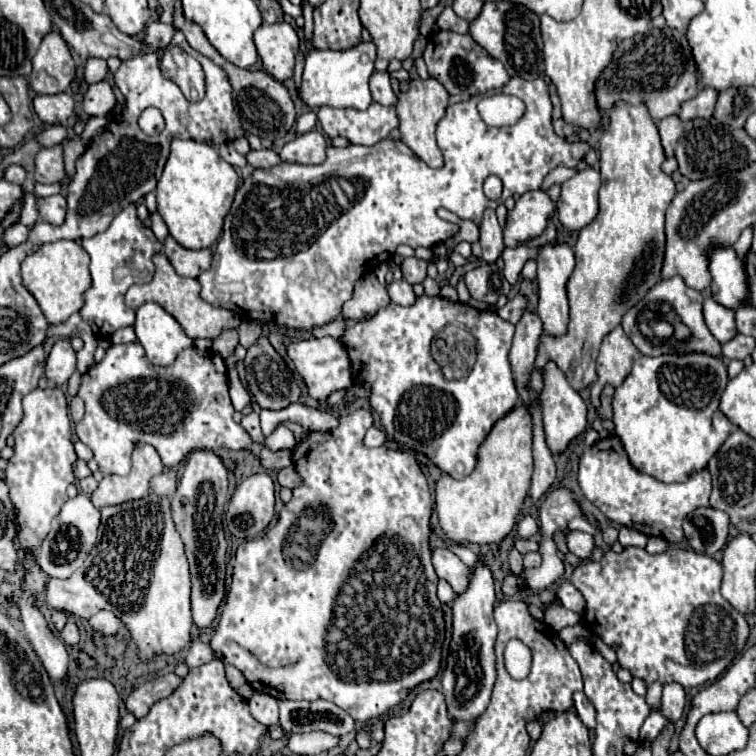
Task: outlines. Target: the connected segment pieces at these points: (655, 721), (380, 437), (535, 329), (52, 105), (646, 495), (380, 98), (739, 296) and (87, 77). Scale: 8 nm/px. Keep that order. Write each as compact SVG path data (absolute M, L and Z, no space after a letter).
M651 712L651 714L645 718L643 726L641 726L641 740L643 740L643 742L653 742L653 740L659 736L659 732L665 728L665 724L667 724L667 718L665 718L663 714Z
M369 428L369 432L365 434L365 440L363 440L363 446L373 448L373 446L381 446L383 442L385 442L383 430L379 430L379 428Z
M525 312L517 324L511 354L509 354L509 362L515 372L517 390L525 404L529 404L531 400L531 392L527 390L527 380L537 356L537 342L541 334L543 334L543 322L539 322L539 316L535 312Z
M61 92L61 94L39 94L39 96L35 96L33 106L35 106L37 116L45 124L67 122L73 116L73 110L75 110L73 96L67 94L67 92Z
M609 436L583 452L579 466L579 486L585 498L615 524L635 528L647 536L665 538L667 542L679 542L683 538L683 518L699 506L709 506L711 476L707 470L701 470L691 474L691 478L683 484L659 482L635 470L619 438Z
M375 72L371 76L371 94L373 94L373 100L383 104L383 106L391 106L395 104L395 92L391 88L391 78L389 78L389 72Z
M717 248L709 254L709 270L713 276L711 292L713 298L737 310L747 304L747 274L743 268L743 260L735 256L733 248Z
M89 58L87 66L83 70L83 80L85 84L93 84L93 82L101 82L107 76L107 62L99 60L99 58Z

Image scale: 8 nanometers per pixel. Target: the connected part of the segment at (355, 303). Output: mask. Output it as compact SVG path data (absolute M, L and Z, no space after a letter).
M365 274L353 290L353 298L343 304L341 314L345 320L363 320L373 316L379 308L387 306L389 294L387 288L377 280L375 274Z

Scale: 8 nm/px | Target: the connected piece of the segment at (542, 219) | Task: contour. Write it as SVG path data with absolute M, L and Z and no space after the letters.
M529 190L523 194L515 208L509 212L505 234L505 246L519 246L525 240L539 236L555 214L555 204L547 190Z

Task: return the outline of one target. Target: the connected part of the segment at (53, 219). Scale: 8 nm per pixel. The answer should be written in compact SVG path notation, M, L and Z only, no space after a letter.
M55 194L55 196L47 196L47 198L37 198L37 206L39 206L39 214L41 220L49 222L49 224L61 224L65 218L65 196L63 194Z

